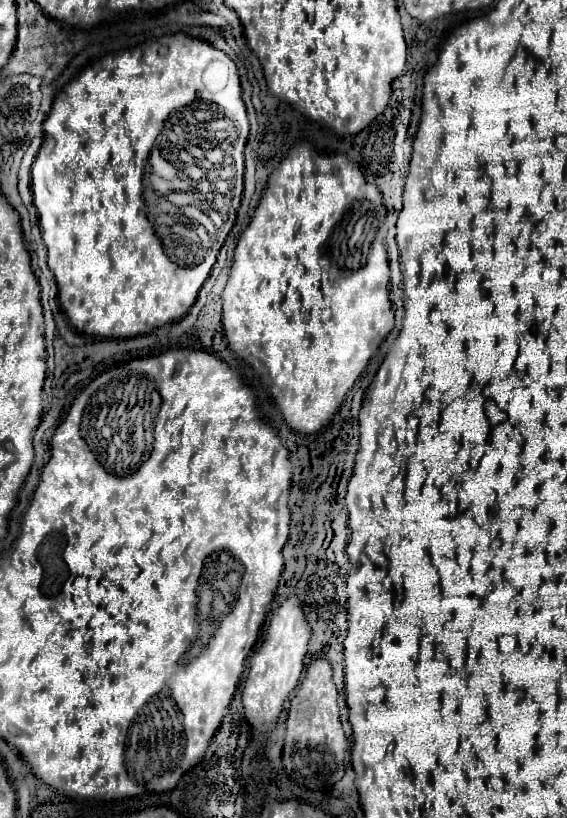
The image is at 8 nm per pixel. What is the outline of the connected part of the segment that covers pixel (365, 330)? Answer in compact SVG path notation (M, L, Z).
M308 142L298 144L290 150L290 154L282 160L278 170L268 180L268 186L264 190L264 196L260 204L254 210L254 216L246 230L240 234L240 242L234 250L234 264L230 270L230 280L224 288L224 302L222 302L222 328L224 336L228 338L228 346L244 360L248 362L254 372L258 374L260 382L270 388L284 420L288 426L300 434L316 434L324 428L328 428L334 420L334 414L340 410L346 394L354 386L356 378L362 374L366 364L370 362L372 354L378 350L378 346L384 342L384 338L394 328L394 312L388 298L388 278L390 278L390 266L388 266L388 252L386 252L386 208L382 204L382 196L378 188L370 182L366 182L364 174L356 164L352 164L346 156L320 156Z

